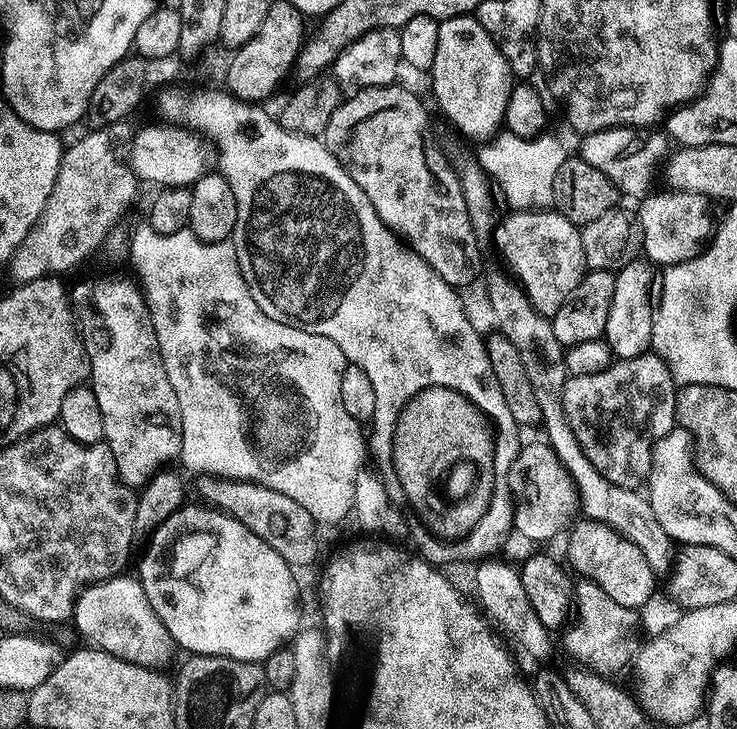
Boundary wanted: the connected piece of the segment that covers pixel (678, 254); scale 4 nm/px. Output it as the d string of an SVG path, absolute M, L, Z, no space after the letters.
M666 190L664 194L647 195L636 212L641 229L641 247L645 257L657 267L678 265L696 256L711 237L714 224L692 202L682 202L683 195Z

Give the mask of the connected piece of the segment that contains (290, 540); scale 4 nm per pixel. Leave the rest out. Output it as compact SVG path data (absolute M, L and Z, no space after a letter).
M201 475L196 484L200 496L205 505L232 516L238 522L242 522L266 546L270 546L291 564L293 569L304 568L316 556L316 531L318 525L306 510L302 510L294 498L286 498L284 494L278 494L278 490L270 490L261 484L249 484L246 480L221 480L215 476Z

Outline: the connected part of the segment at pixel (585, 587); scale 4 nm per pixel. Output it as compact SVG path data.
M581 579L575 585L574 606L578 612L580 610L578 620L563 635L565 634L564 648L572 652L573 658L580 663L577 665L598 676L609 678L615 677L615 672L622 671L627 664L629 667L642 640L641 613L637 609L614 602L614 598L610 598L606 590L602 590L602 586L586 579Z

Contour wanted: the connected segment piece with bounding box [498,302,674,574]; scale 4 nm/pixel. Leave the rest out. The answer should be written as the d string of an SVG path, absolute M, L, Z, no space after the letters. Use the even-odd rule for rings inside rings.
M521 302L516 308L516 320L509 324L499 325L498 331L510 338L522 358L522 366L526 366L526 374L530 378L530 386L534 386L534 395L538 397L538 406L542 406L542 432L545 432L546 443L552 447L554 454L566 466L570 478L576 484L576 493L580 495L580 507L583 515L590 520L597 520L610 526L616 532L621 532L642 554L646 554L646 562L650 562L653 572L664 574L669 571L674 556L674 542L658 526L658 518L654 518L654 510L647 499L639 491L614 486L594 466L590 466L590 458L582 454L570 424L562 410L562 390L569 375L564 361L565 347L554 338L554 326L551 319L537 312L531 304ZM640 495L640 496L639 496Z

